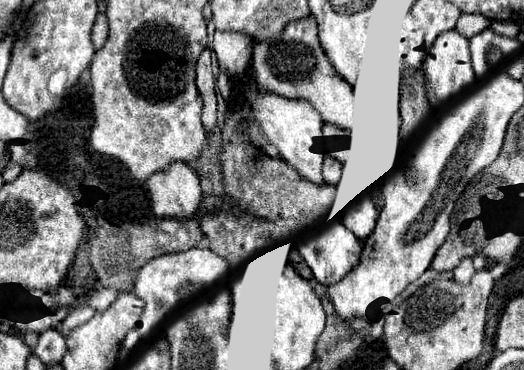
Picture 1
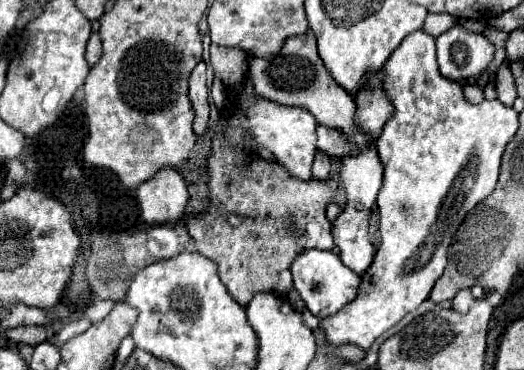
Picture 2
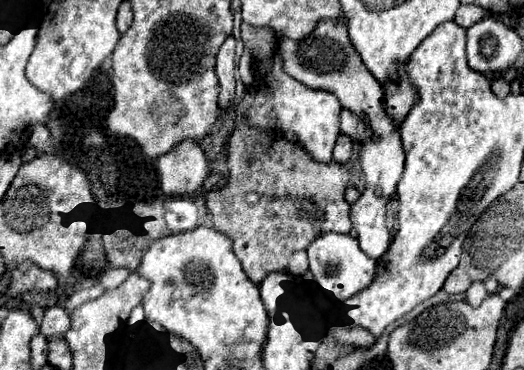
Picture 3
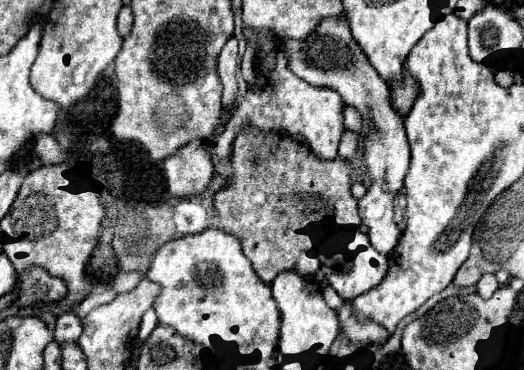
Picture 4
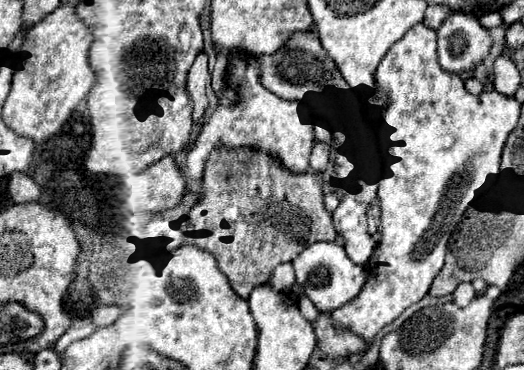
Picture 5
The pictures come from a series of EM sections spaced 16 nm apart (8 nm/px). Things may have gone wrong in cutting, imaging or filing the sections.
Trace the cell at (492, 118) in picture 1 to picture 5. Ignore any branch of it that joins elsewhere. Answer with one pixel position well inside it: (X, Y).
(441, 148)

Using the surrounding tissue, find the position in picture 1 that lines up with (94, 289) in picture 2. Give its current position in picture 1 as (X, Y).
(99, 275)

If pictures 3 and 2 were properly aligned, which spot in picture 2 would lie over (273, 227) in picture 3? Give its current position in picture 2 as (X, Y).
(256, 248)

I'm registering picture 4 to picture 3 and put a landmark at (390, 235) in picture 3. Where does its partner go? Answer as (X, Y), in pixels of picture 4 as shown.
(399, 229)

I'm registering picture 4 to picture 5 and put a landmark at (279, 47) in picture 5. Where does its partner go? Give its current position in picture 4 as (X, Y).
(311, 34)

